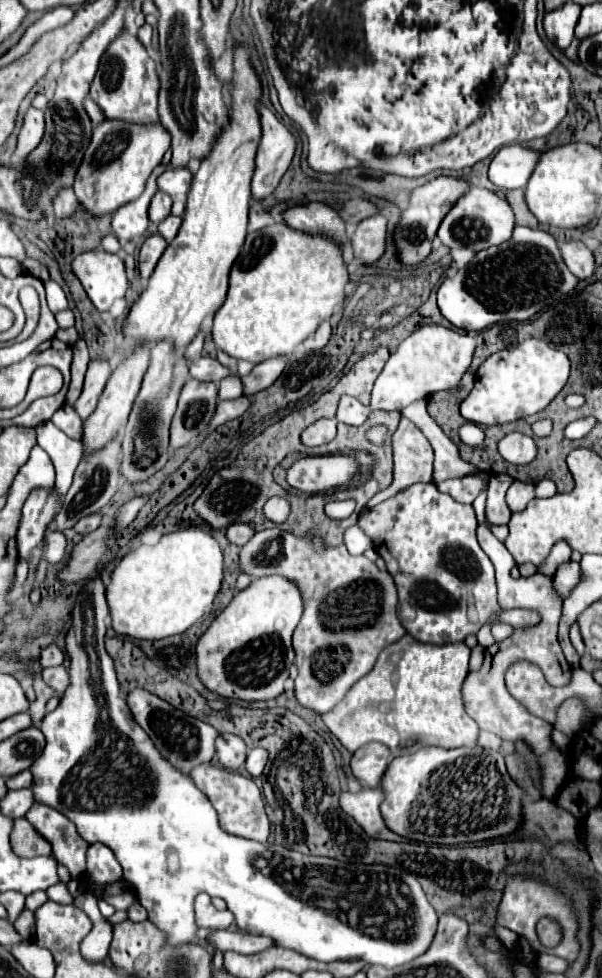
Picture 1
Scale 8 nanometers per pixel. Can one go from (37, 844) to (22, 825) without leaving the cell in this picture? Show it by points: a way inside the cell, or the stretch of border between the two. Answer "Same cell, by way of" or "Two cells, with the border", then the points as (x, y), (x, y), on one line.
Same cell, by way of (30, 834)

